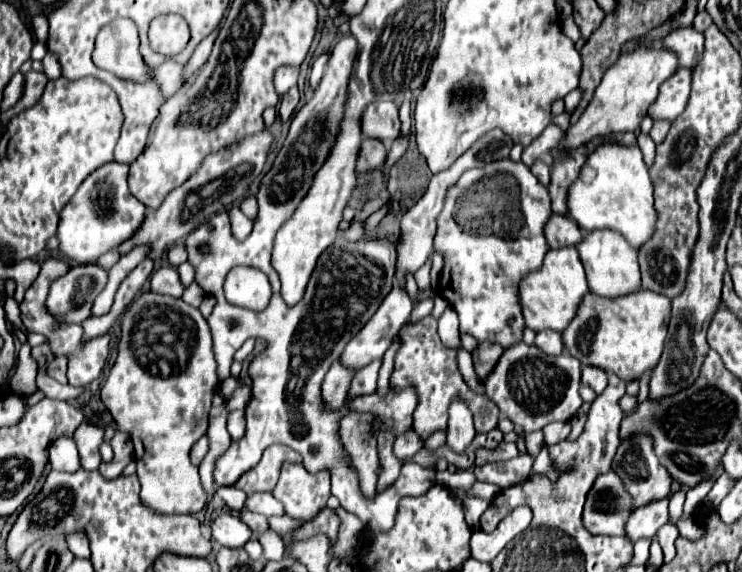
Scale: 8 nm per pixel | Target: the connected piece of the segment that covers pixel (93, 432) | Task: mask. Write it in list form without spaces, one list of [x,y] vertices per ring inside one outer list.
[[[85,420],[73,434],[73,440],[75,440],[79,456],[81,456],[81,466],[85,470],[97,470],[101,464],[99,446],[105,442],[105,430],[101,426],[95,426]]]

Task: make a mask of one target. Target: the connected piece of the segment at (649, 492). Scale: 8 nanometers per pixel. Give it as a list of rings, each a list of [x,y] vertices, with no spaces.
[[[633,436],[629,440],[623,440],[621,446],[617,448],[617,454],[613,458],[613,472],[617,472],[617,476],[625,482],[625,490],[629,490],[629,496],[633,498],[633,510],[645,506],[645,502],[653,502],[653,498],[667,498],[671,492],[671,484],[673,478],[667,474],[667,470],[657,462],[651,440],[649,438],[641,438],[641,436]]]

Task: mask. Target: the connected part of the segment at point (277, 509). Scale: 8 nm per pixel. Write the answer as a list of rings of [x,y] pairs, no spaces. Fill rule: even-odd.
[[[269,492],[251,494],[251,496],[247,498],[245,508],[247,508],[249,512],[257,512],[257,514],[263,514],[263,516],[267,516],[267,518],[271,518],[271,516],[283,516],[283,514],[285,514],[281,502],[277,502],[277,500],[273,498],[273,494],[269,494]]]

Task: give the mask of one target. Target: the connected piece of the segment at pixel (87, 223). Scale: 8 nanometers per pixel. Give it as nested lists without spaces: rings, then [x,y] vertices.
[[[107,162],[101,168],[97,168],[77,190],[77,194],[71,198],[71,202],[61,212],[59,230],[57,236],[61,240],[61,252],[63,256],[85,264],[95,262],[101,254],[105,254],[111,248],[121,246],[125,238],[131,238],[137,232],[137,226],[145,220],[147,206],[133,198],[133,194],[127,188],[127,164],[119,162]]]

